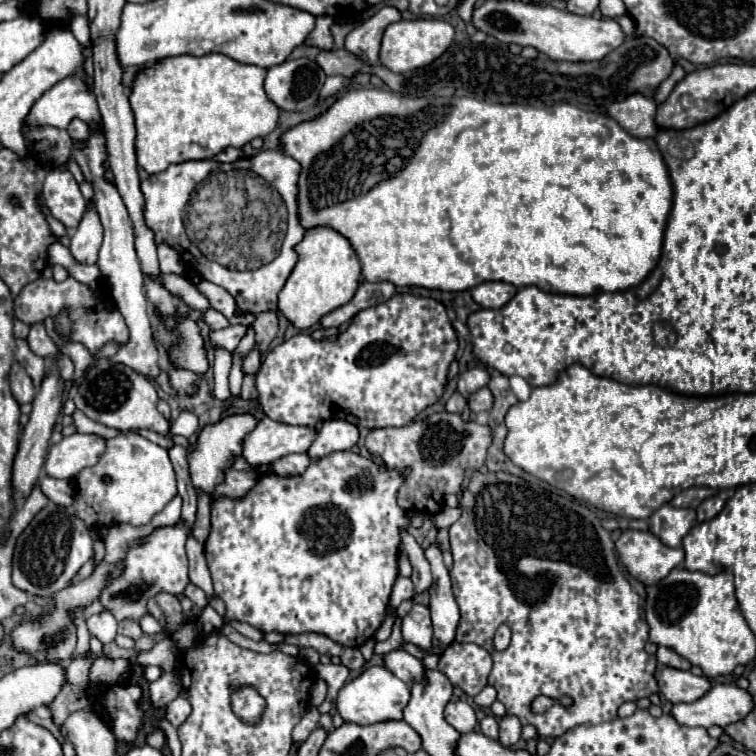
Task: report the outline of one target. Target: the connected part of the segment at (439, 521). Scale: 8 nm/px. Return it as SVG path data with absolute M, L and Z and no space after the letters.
M445 507L445 511L441 511L437 515L429 515L429 517L437 529L443 529L443 527L451 527L461 517L461 509L459 507L453 507L453 509Z

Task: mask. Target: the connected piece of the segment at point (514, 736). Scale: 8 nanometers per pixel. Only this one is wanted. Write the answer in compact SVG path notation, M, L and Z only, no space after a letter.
M505 715L499 719L499 743L515 745L521 737L521 721L515 715Z

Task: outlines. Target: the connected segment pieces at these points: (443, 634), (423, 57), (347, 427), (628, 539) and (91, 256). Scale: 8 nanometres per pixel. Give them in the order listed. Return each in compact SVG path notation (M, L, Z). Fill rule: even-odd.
M437 541L431 543L425 549L425 557L431 563L431 573L433 573L433 587L429 589L433 635L443 647L447 647L455 641L455 633L459 625L459 607L451 591L451 579L443 563L441 545Z
M401 19L385 29L379 63L391 69L393 73L405 73L417 67L425 67L451 45L453 35L455 35L453 27L443 19L411 19L411 21Z
M331 419L321 425L319 435L313 441L313 445L309 447L307 455L311 459L319 459L319 457L325 457L333 451L351 449L357 445L357 441L359 441L357 425L343 421L343 419Z
M625 529L615 543L621 563L627 567L631 577L643 585L653 585L669 575L671 569L683 563L683 549L665 547L649 531Z
M89 203L85 217L81 219L79 227L71 237L69 251L79 265L95 265L101 241L103 241L103 227L99 223L97 213L93 211L93 203Z

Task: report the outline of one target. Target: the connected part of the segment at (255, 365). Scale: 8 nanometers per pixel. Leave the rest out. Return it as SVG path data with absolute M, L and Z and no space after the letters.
M253 349L245 361L243 361L243 373L249 373L249 375L255 375L259 371L259 363L261 363L261 355Z

